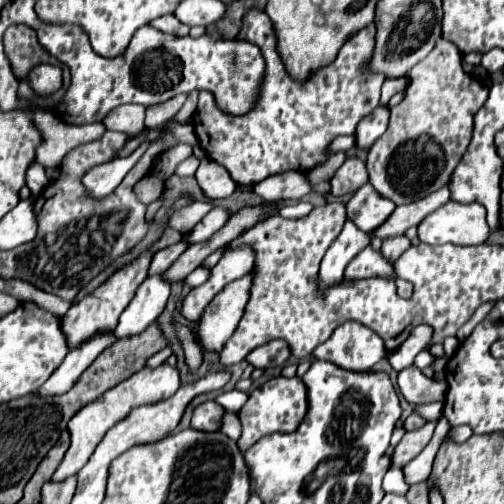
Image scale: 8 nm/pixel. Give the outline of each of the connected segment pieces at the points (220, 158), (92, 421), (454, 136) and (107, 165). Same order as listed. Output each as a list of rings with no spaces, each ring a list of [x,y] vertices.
[[[250,10],[244,18],[244,26],[242,26],[242,32],[238,38],[254,42],[256,46],[260,46],[260,50],[264,54],[266,78],[262,84],[260,102],[246,116],[228,116],[228,114],[222,114],[214,106],[212,94],[202,92],[200,100],[198,100],[198,108],[196,108],[196,120],[192,120],[192,124],[196,124],[194,130],[198,136],[198,142],[204,148],[204,152],[208,154],[208,158],[214,160],[216,164],[224,166],[228,170],[228,174],[232,176],[232,180],[236,182],[236,186],[256,186],[258,182],[262,182],[264,178],[274,176],[274,174],[284,174],[290,170],[310,172],[316,166],[322,166],[330,158],[328,146],[332,144],[332,140],[336,136],[354,134],[358,122],[380,104],[380,88],[382,88],[382,82],[386,80],[386,76],[380,72],[364,72],[362,70],[362,78],[356,84],[340,88],[340,90],[316,90],[316,76],[324,86],[324,78],[326,78],[324,68],[318,68],[316,72],[312,72],[304,82],[296,82],[288,74],[288,70],[276,50],[276,32],[274,32],[272,20],[264,12]]]
[[[162,364],[158,368],[148,368],[144,366],[142,370],[138,370],[136,374],[132,374],[130,378],[126,378],[124,382],[120,382],[118,386],[110,388],[108,392],[104,392],[98,400],[90,402],[88,406],[84,406],[82,410],[78,410],[78,414],[74,414],[74,418],[68,422],[68,430],[72,436],[72,444],[62,460],[62,464],[58,466],[58,470],[54,472],[52,478],[68,478],[70,474],[78,474],[80,468],[88,462],[88,458],[92,456],[94,448],[100,444],[100,440],[104,438],[104,434],[118,424],[132,408],[138,408],[140,404],[154,404],[162,398],[172,396],[176,390],[180,388],[180,376],[178,376],[178,368]]]
[[[436,40],[434,50],[410,70],[406,98],[392,108],[388,130],[374,142],[368,152],[366,168],[376,192],[394,204],[408,204],[410,200],[442,188],[462,154],[466,152],[474,114],[488,98],[488,86],[466,74],[460,66],[462,54],[444,40]]]
[[[136,148],[128,158],[116,158],[116,160],[98,164],[82,176],[82,184],[86,186],[88,194],[92,194],[94,198],[104,198],[106,194],[112,194],[116,190],[116,186],[130,172],[130,168],[134,168],[140,156],[142,154],[138,154],[138,148]]]

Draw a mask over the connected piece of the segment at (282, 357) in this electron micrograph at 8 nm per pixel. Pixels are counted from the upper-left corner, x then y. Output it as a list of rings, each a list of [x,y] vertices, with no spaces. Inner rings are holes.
[[[270,340],[262,346],[258,346],[256,350],[252,350],[248,354],[248,362],[254,368],[272,368],[272,366],[282,366],[290,360],[292,352],[290,346],[284,340]]]

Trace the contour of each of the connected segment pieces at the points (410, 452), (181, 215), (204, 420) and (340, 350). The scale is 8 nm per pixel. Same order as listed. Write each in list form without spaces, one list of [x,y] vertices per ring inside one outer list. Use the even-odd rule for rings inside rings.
[[[430,420],[426,422],[422,428],[416,428],[416,430],[410,430],[404,434],[404,438],[400,440],[400,444],[396,446],[394,450],[394,456],[392,456],[392,466],[406,466],[412,458],[416,458],[424,446],[430,442],[432,434],[434,434],[434,428],[436,428],[438,420]]]
[[[211,201],[194,202],[176,211],[168,221],[168,226],[187,233],[213,208]]]
[[[208,400],[194,410],[192,428],[194,430],[204,430],[204,432],[218,432],[220,426],[222,426],[224,412],[226,410],[216,400]]]
[[[346,322],[346,326],[338,328],[326,344],[320,344],[314,352],[318,360],[330,360],[344,370],[352,372],[370,372],[370,368],[386,356],[384,342],[366,330],[366,326],[358,326],[358,322]]]

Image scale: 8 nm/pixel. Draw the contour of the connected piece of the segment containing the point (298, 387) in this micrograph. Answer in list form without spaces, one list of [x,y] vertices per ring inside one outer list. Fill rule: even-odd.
[[[298,376],[270,378],[266,384],[262,384],[260,388],[250,392],[248,402],[238,412],[238,418],[242,422],[242,436],[238,440],[238,448],[242,452],[246,452],[250,446],[254,446],[260,438],[268,436],[268,434],[294,432],[300,426],[300,422],[304,420],[306,412],[308,412],[308,390]]]

